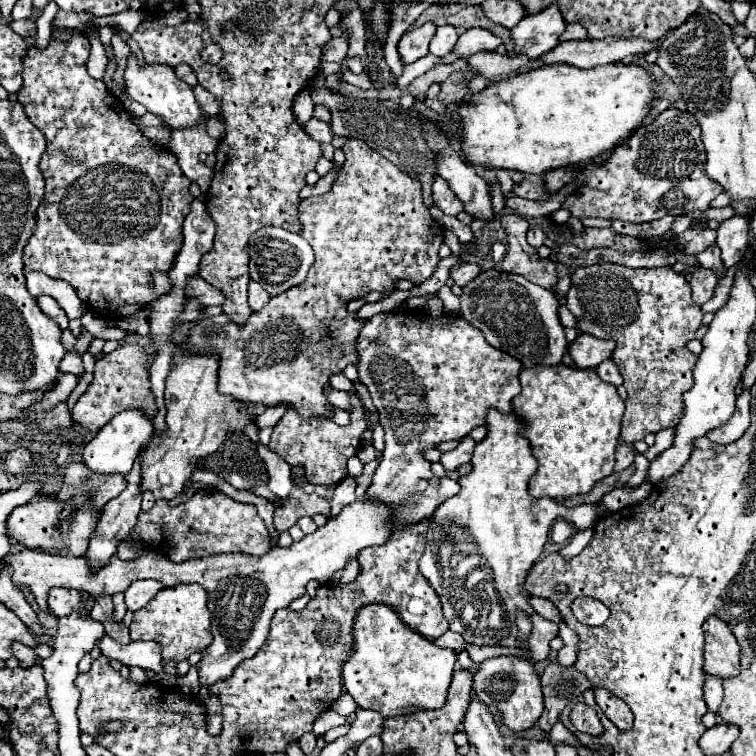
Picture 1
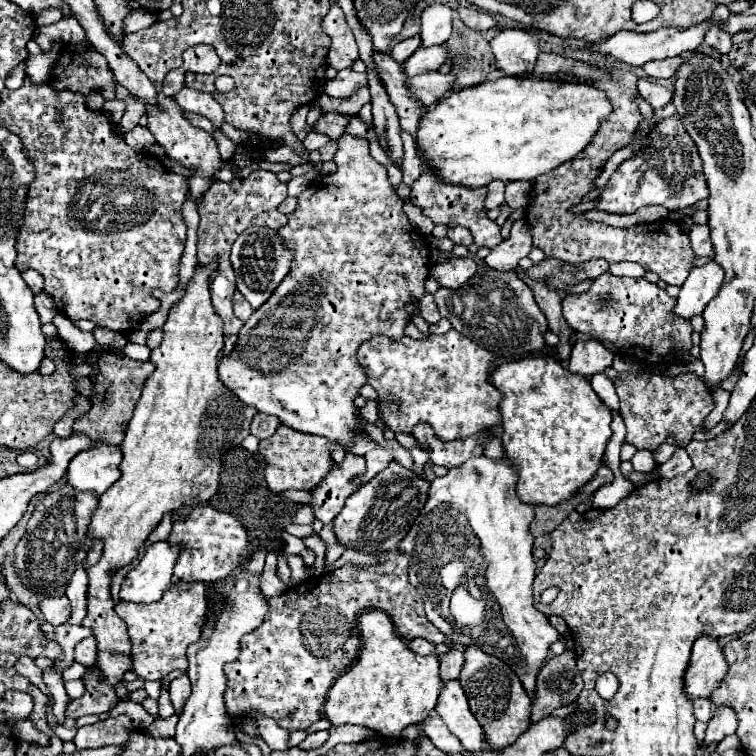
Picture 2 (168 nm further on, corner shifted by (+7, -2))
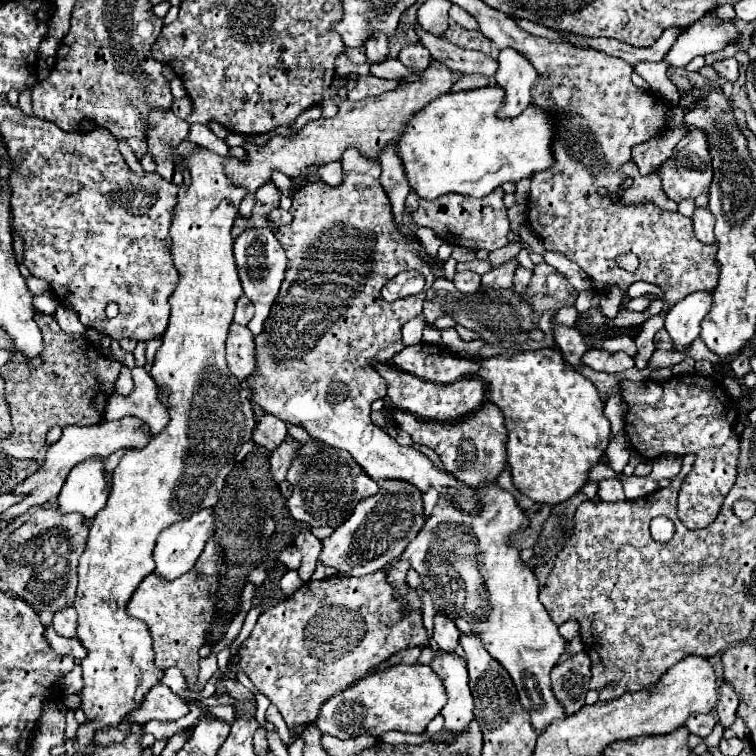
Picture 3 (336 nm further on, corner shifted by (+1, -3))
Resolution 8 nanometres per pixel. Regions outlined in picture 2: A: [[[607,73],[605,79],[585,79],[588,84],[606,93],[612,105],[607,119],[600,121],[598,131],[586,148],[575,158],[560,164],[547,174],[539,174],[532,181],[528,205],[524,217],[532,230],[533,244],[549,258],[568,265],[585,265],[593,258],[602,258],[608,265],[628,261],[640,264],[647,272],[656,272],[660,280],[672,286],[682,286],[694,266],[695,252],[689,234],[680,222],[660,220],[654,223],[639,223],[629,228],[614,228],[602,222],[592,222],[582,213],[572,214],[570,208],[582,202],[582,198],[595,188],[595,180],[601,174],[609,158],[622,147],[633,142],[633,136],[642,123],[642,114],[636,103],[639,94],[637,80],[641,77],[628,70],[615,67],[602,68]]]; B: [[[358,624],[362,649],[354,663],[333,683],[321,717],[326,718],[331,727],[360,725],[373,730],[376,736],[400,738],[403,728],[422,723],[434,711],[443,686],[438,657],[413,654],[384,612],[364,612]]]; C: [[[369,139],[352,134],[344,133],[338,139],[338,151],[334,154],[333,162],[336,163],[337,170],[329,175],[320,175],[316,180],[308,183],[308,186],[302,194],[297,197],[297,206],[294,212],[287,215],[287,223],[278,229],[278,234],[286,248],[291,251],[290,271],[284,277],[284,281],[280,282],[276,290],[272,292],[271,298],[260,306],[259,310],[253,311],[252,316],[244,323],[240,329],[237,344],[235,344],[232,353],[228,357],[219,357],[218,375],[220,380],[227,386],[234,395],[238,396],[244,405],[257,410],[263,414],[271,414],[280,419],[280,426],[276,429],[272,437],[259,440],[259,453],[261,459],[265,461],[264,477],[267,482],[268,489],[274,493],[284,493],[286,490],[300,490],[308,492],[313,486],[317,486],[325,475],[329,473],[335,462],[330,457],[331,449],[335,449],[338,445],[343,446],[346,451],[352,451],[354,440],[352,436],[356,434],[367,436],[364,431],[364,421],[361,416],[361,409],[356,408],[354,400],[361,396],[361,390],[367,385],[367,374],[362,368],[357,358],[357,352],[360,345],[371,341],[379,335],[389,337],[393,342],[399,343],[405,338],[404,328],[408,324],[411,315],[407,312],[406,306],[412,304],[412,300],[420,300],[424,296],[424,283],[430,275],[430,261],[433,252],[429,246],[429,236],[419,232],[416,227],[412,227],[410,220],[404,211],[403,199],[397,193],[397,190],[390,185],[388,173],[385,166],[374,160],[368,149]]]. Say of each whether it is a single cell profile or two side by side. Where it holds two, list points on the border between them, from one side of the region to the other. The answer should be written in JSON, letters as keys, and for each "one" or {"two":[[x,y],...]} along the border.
{"A":"one","B":"one","C":{"two":[[281,424],[283,423],[300,432],[325,437],[334,441],[337,445]]}}

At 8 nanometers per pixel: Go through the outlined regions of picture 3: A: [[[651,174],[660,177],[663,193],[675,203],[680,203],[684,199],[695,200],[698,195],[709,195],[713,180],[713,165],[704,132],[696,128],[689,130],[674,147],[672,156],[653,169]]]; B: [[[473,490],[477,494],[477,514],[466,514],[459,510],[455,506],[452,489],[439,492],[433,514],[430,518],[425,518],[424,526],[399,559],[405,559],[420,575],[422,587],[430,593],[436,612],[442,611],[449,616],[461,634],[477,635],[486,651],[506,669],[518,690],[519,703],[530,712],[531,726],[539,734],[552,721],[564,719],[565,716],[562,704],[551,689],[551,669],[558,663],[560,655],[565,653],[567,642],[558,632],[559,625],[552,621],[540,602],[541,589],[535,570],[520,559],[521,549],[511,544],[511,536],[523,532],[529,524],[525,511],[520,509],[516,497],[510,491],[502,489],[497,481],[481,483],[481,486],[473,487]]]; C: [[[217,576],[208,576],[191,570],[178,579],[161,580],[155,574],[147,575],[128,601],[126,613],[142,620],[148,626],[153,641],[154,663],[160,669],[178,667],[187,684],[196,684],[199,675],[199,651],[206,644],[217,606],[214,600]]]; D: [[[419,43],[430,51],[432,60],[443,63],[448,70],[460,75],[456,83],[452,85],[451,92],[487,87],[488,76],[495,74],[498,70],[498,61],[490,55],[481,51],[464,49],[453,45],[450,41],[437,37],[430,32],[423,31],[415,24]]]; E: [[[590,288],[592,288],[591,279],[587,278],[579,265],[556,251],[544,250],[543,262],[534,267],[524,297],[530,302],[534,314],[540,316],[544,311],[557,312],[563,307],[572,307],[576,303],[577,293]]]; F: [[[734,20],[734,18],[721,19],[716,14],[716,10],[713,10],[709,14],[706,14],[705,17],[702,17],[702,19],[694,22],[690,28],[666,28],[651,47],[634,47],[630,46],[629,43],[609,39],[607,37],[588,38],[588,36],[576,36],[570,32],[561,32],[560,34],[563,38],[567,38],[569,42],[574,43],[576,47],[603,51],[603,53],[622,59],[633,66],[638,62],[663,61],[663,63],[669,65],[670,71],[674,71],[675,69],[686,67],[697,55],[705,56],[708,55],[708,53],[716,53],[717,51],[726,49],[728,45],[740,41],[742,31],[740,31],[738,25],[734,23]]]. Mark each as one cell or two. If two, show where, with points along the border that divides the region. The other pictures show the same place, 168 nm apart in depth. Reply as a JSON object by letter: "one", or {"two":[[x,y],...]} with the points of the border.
{"A":"one","B":"one","C":"one","D":{"two":[[460,76],[467,73],[478,73],[486,78]]},"E":{"two":[[543,262],[545,261],[553,266],[577,292]]},"F":{"two":[[685,28],[673,41],[662,60]]}}

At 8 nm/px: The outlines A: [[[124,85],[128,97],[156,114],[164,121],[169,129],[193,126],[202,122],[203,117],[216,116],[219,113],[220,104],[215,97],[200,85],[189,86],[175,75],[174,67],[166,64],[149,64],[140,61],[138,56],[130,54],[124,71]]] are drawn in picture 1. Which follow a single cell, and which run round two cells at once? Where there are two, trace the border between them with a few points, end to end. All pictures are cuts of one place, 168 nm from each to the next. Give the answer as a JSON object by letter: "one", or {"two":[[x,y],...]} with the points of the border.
{"A":{"two":[[192,87],[192,94],[196,104],[205,115]]}}

